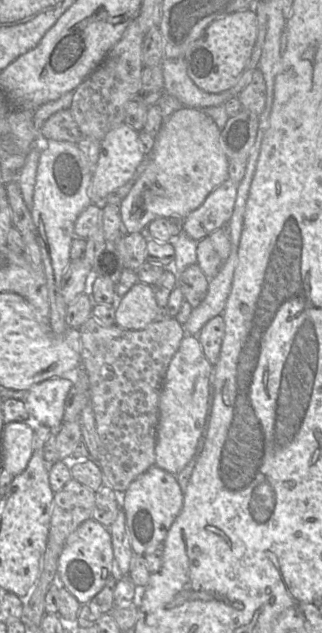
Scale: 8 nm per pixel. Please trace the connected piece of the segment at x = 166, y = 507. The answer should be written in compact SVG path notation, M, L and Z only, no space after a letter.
M153 465L137 477L127 490L120 494L120 508L125 513L133 554L144 555L153 548L164 546L183 505L184 492L176 475Z

